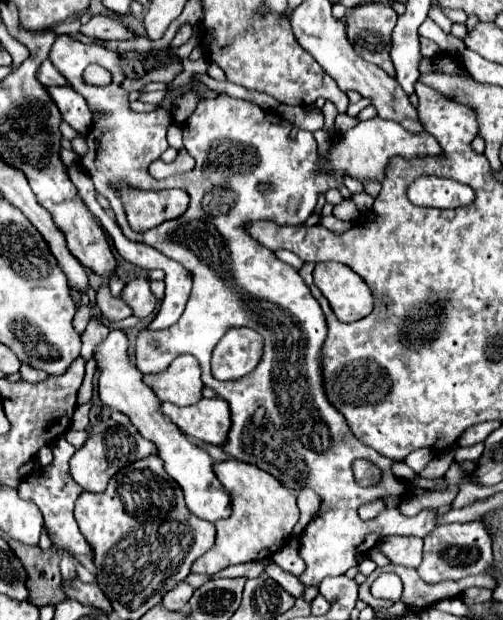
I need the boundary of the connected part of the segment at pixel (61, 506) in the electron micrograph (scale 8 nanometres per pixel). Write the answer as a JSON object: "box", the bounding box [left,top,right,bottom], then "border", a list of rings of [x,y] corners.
{"box":[19,437,93,561],"border":[[[59,437],[59,441],[55,441],[53,447],[53,463],[39,469],[39,473],[31,473],[27,477],[23,477],[21,485],[19,485],[19,497],[25,501],[33,501],[43,515],[43,529],[49,533],[49,539],[53,543],[53,547],[57,547],[59,551],[67,551],[73,557],[85,557],[89,561],[93,561],[93,549],[91,545],[85,541],[85,537],[81,535],[77,521],[73,517],[73,505],[75,499],[81,495],[81,487],[73,481],[73,477],[69,475],[69,459],[73,457],[75,447],[71,443],[65,441],[65,437]]]}

